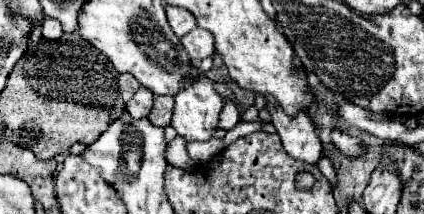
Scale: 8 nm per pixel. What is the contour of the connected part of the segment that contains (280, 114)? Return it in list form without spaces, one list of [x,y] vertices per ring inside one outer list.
[[[267,102],[267,110],[271,114],[271,124],[275,126],[277,134],[281,136],[283,148],[289,156],[295,160],[303,160],[309,164],[315,164],[323,152],[321,140],[317,136],[317,130],[309,116],[305,112],[299,112],[295,116],[289,116],[283,112],[283,108],[275,102]]]

